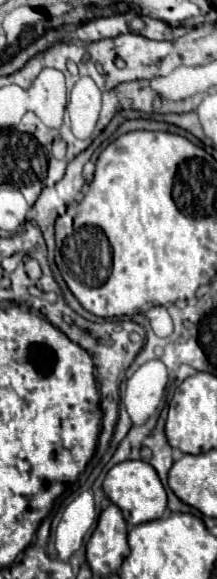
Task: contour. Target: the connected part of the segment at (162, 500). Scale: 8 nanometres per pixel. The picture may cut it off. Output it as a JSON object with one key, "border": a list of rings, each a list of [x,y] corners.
{"border":[[[125,460],[125,462],[115,464],[105,476],[103,490],[109,496],[109,500],[121,508],[123,518],[131,526],[143,524],[145,520],[157,520],[163,516],[167,508],[167,494],[161,480],[155,468],[143,460]]]}

